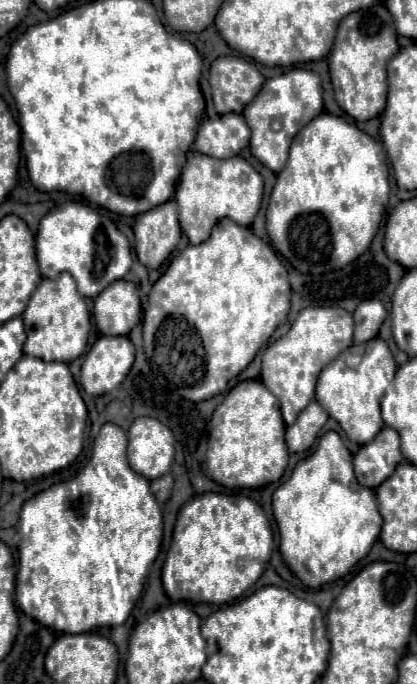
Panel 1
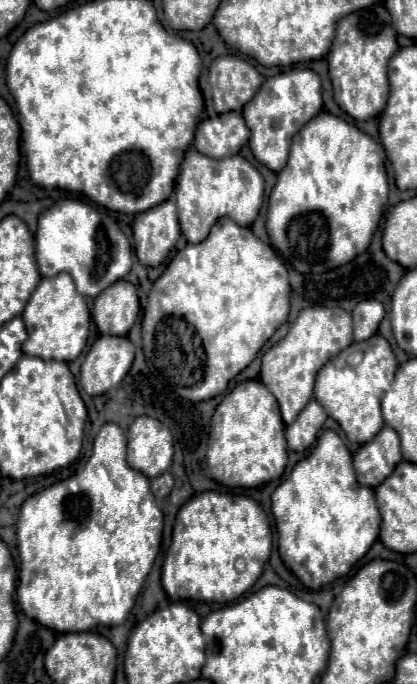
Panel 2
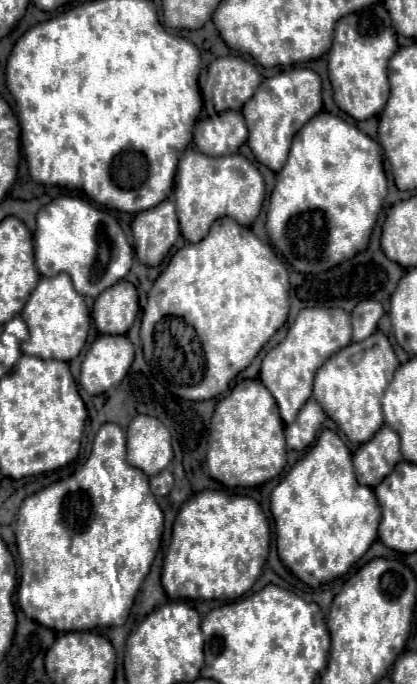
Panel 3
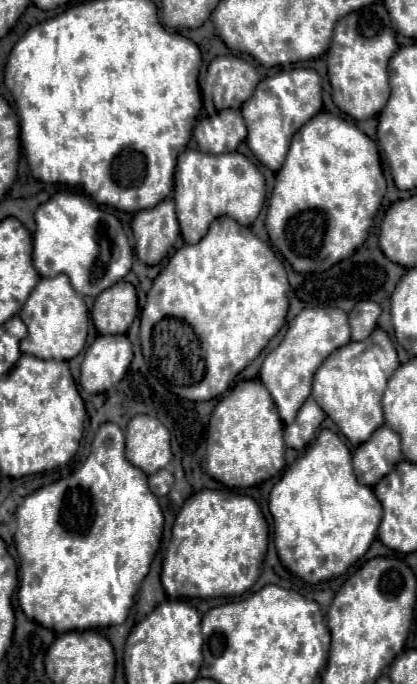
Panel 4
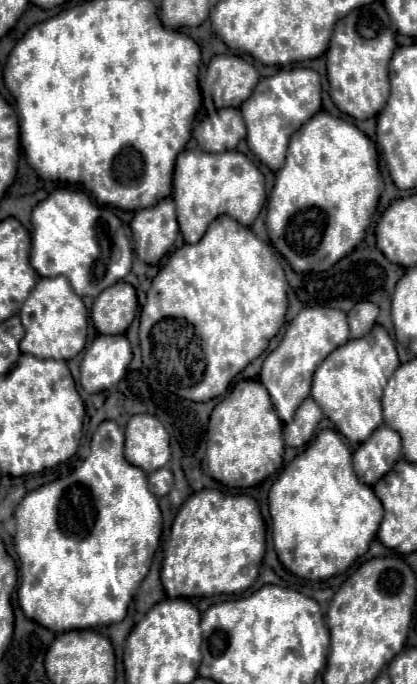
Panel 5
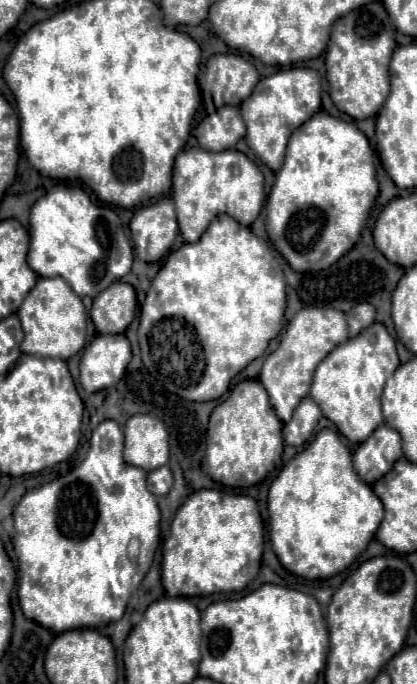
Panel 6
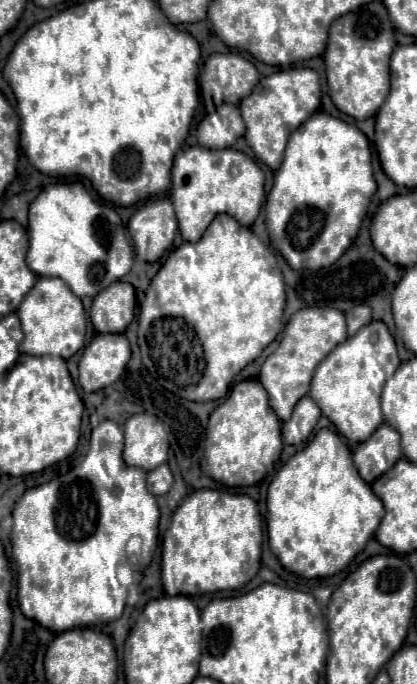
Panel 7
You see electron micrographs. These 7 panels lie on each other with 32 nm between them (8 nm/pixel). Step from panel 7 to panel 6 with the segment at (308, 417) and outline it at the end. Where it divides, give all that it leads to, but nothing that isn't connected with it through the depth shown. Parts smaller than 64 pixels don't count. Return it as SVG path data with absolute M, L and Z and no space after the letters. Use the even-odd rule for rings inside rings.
M306 396L294 410L292 420L284 424L284 430L282 430L284 442L290 446L304 446L310 440L314 426L318 424L320 418L322 418L322 412L318 404L310 396Z

